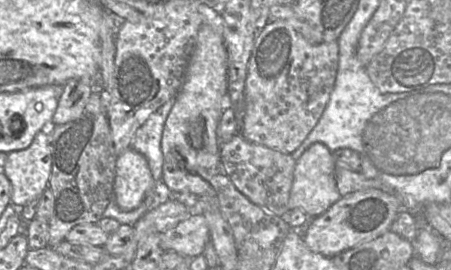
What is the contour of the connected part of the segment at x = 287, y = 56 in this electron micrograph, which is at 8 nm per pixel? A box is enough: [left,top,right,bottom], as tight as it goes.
[241,20,339,152]

